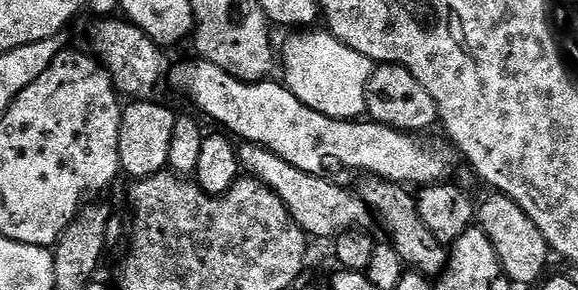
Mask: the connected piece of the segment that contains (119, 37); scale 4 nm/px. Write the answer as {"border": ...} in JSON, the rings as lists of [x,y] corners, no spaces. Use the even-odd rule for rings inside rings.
{"border":[[[103,16],[91,30],[91,46],[96,58],[111,73],[115,89],[131,100],[151,100],[156,97],[155,86],[159,86],[169,74],[168,51],[158,46],[141,28],[119,16]]]}

